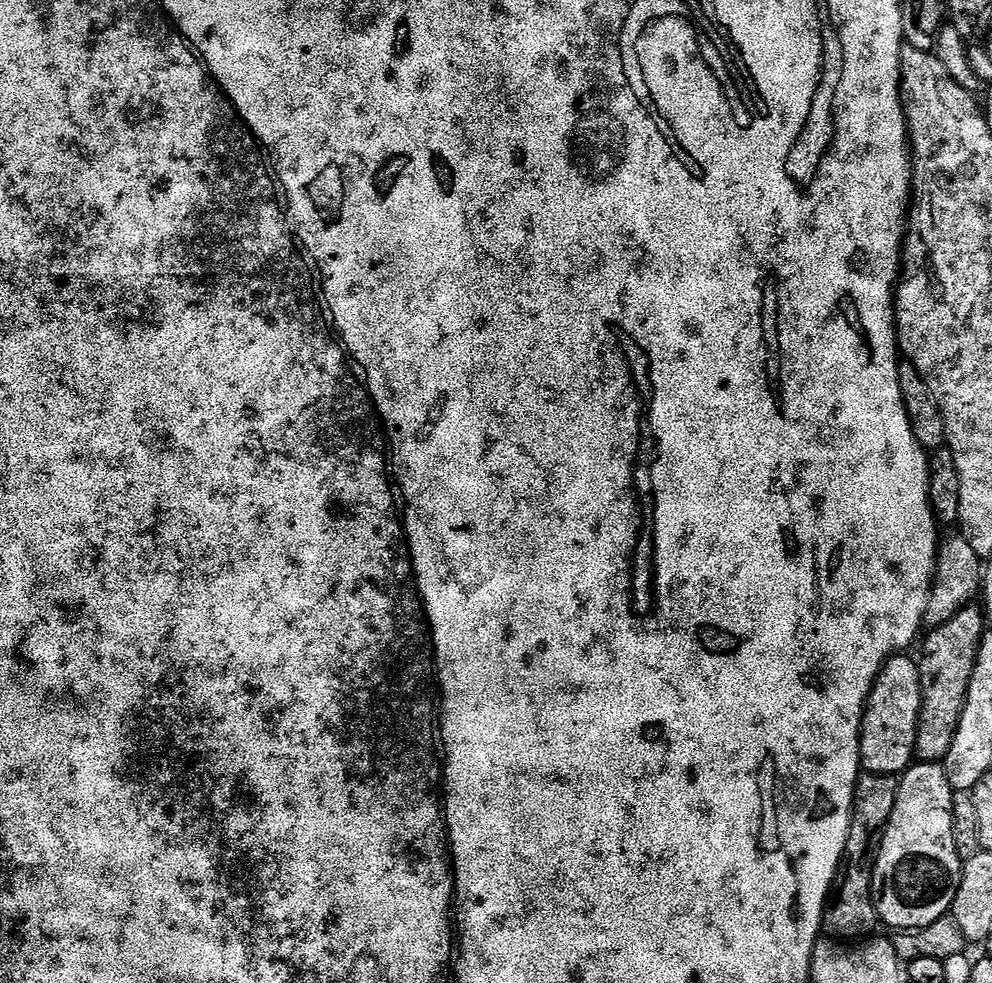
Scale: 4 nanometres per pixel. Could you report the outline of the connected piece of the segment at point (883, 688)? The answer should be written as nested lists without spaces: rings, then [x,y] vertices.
[[[908,654],[891,656],[876,675],[868,700],[864,703],[864,717],[860,723],[860,767],[865,773],[873,772],[879,776],[899,777],[914,763],[916,731],[920,721],[920,707],[924,699],[920,685],[920,665],[913,657],[912,660],[910,657],[911,655]]]

